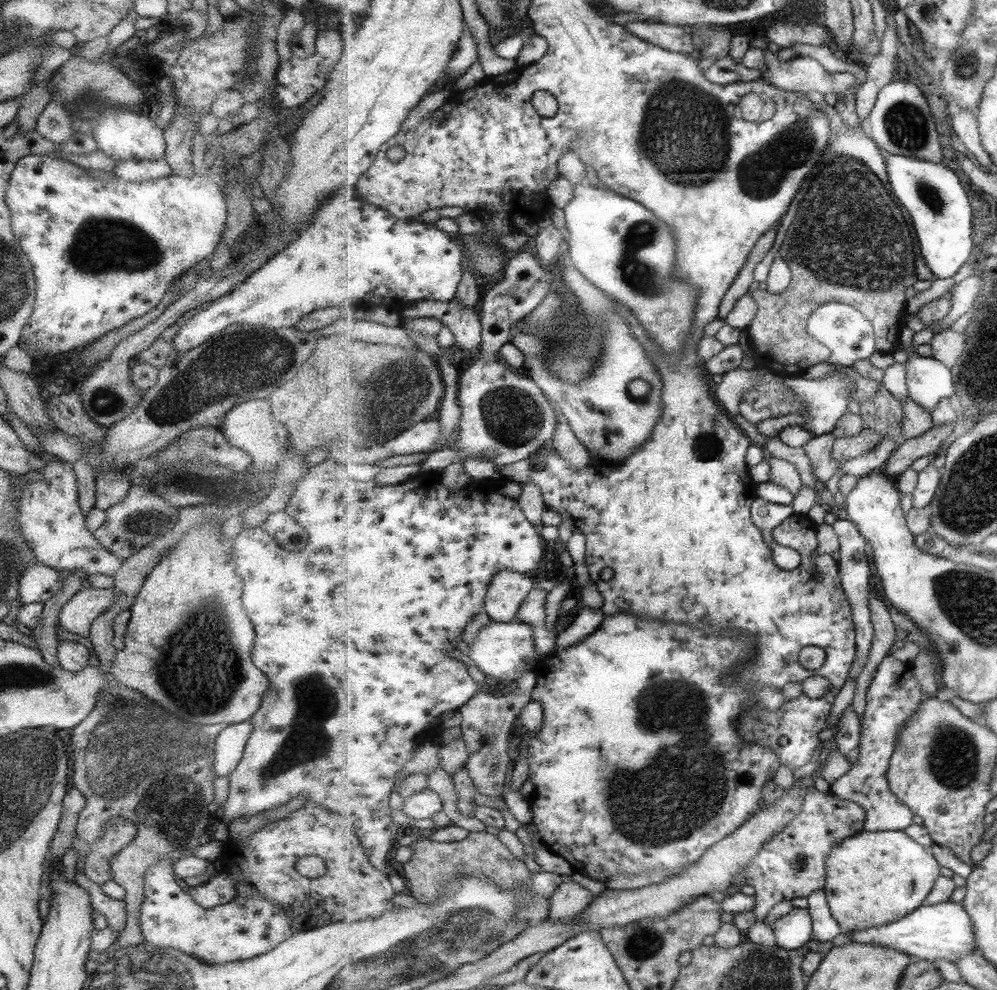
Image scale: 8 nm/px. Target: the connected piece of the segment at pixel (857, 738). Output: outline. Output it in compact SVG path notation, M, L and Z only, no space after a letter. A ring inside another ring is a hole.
M853 704L842 714L839 724L834 728L838 736L839 748L844 755L850 757L852 766L862 755L862 735L863 726L860 714L854 708Z

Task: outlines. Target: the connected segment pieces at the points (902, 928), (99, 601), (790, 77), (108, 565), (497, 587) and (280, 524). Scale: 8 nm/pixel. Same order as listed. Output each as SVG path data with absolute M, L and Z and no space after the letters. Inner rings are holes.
M954 901L934 906L924 904L916 912L908 914L908 917L902 917L902 919L884 926L854 931L852 934L846 934L846 937L848 941L855 941L862 945L894 947L895 950L912 955L917 960L932 962L934 960L950 960L956 963L964 956L979 951L974 920L963 903Z
M85 588L76 593L60 610L57 619L58 628L64 628L72 634L88 637L90 627L100 614L114 603L114 588Z
M768 47L766 50L767 69L759 79L772 82L784 90L822 92L826 96L844 94L850 87L856 87L861 79L854 72L832 74L815 58L798 56L789 61L780 60Z
M62 459L46 461L39 472L42 478L36 482L30 481L28 487L24 488L18 509L20 532L36 560L58 571L82 569L88 575L114 575L124 563L124 558L118 558L108 548L104 548L86 527L86 515L78 502L78 482L73 463Z
M508 569L498 573L488 593L487 614L494 622L516 622L524 601L536 587L536 582L526 574Z
M285 510L270 514L268 518L264 519L261 527L274 540L277 540L280 547L286 548L286 550L298 552L308 544L308 534L304 532L304 528Z

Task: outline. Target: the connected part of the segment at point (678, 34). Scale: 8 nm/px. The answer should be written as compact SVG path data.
M630 22L626 24L632 34L641 39L655 43L666 50L676 51L687 55L694 54L694 40L683 27L674 24L650 24L650 22Z

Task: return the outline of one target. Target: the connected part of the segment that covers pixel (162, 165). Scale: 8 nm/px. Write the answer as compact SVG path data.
M163 158L148 160L128 159L116 163L114 174L122 180L139 183L172 175L172 168Z

